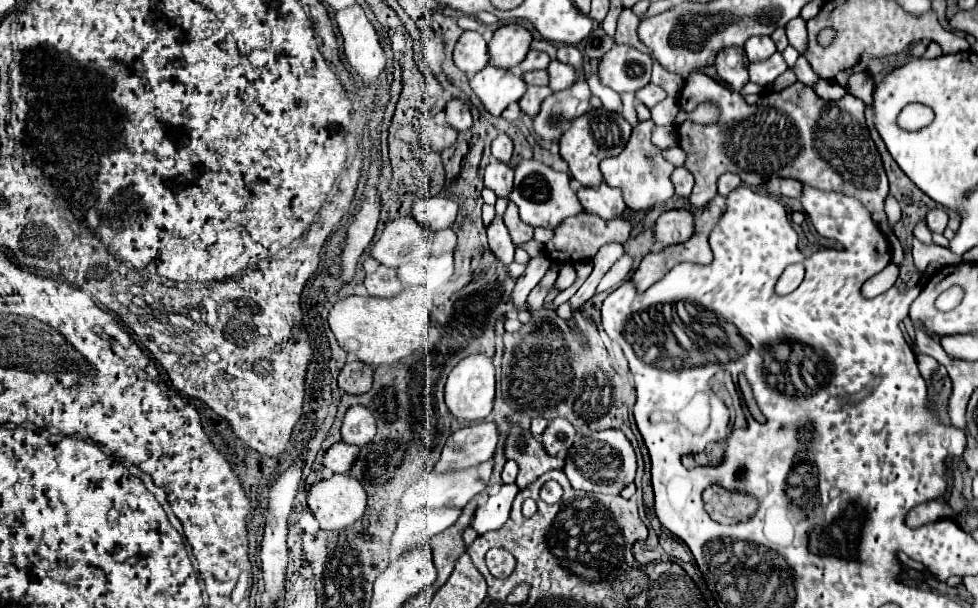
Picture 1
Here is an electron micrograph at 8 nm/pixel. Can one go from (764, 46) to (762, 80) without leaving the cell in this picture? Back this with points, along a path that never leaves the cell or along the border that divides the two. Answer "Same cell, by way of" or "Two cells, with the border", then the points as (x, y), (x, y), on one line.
Two cells, with the border (750, 62), (766, 60), (777, 51)

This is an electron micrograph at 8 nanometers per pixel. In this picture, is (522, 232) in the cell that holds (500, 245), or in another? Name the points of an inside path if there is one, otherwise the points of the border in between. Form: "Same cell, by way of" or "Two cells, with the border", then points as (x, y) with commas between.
Two cells, with the border (502, 217), (505, 226), (507, 226), (507, 228), (509, 229), (509, 234), (511, 235), (513, 244), (516, 244), (517, 246)

